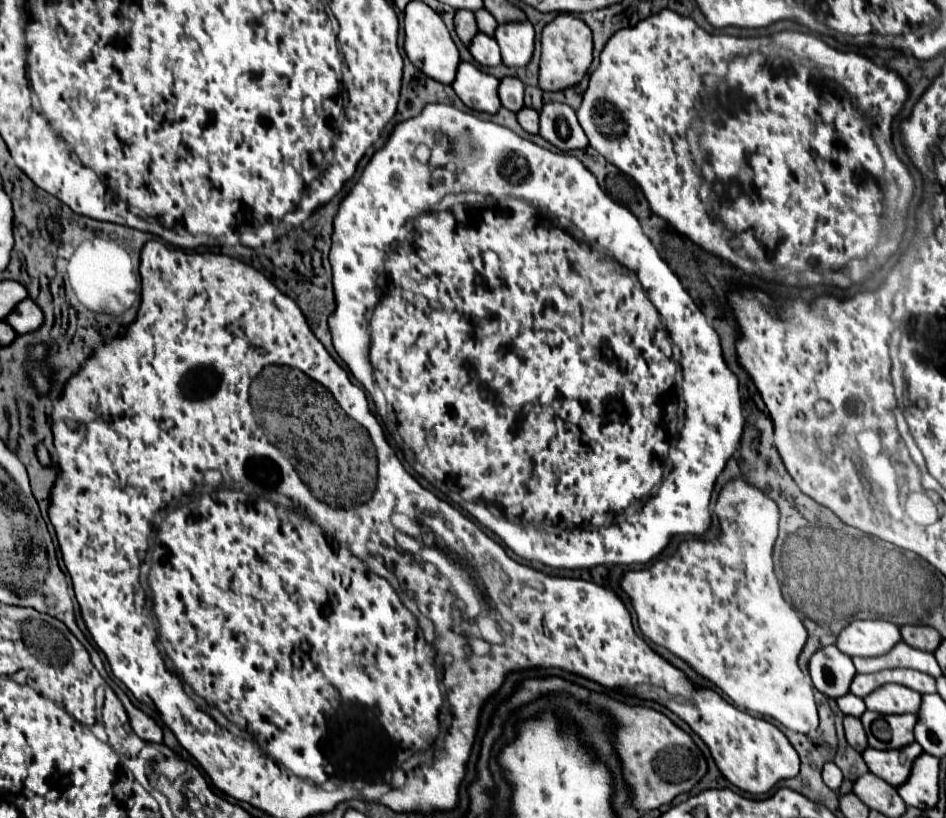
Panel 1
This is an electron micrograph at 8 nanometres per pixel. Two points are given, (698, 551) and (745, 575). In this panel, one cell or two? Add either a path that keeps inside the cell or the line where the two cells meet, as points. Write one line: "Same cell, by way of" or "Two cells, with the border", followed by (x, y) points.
Same cell, by way of (727, 558), (740, 572)

